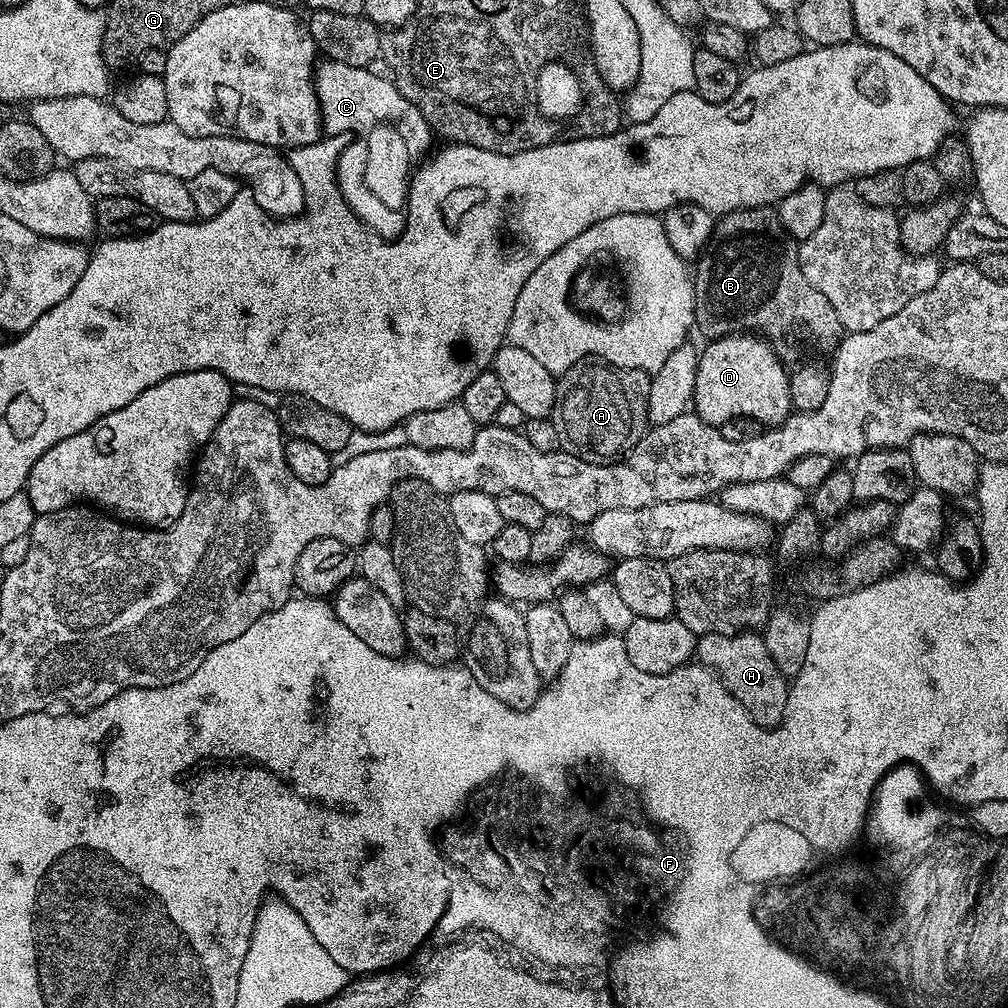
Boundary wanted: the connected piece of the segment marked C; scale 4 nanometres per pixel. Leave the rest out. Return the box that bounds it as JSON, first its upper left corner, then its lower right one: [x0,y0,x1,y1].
[314,59,434,154]

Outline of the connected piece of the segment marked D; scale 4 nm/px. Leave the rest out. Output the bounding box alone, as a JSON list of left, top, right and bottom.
[692,334,793,426]

